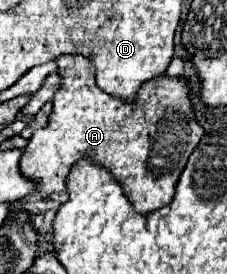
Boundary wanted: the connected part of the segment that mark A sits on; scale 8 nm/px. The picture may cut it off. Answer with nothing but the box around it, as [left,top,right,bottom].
[20,55,204,213]

